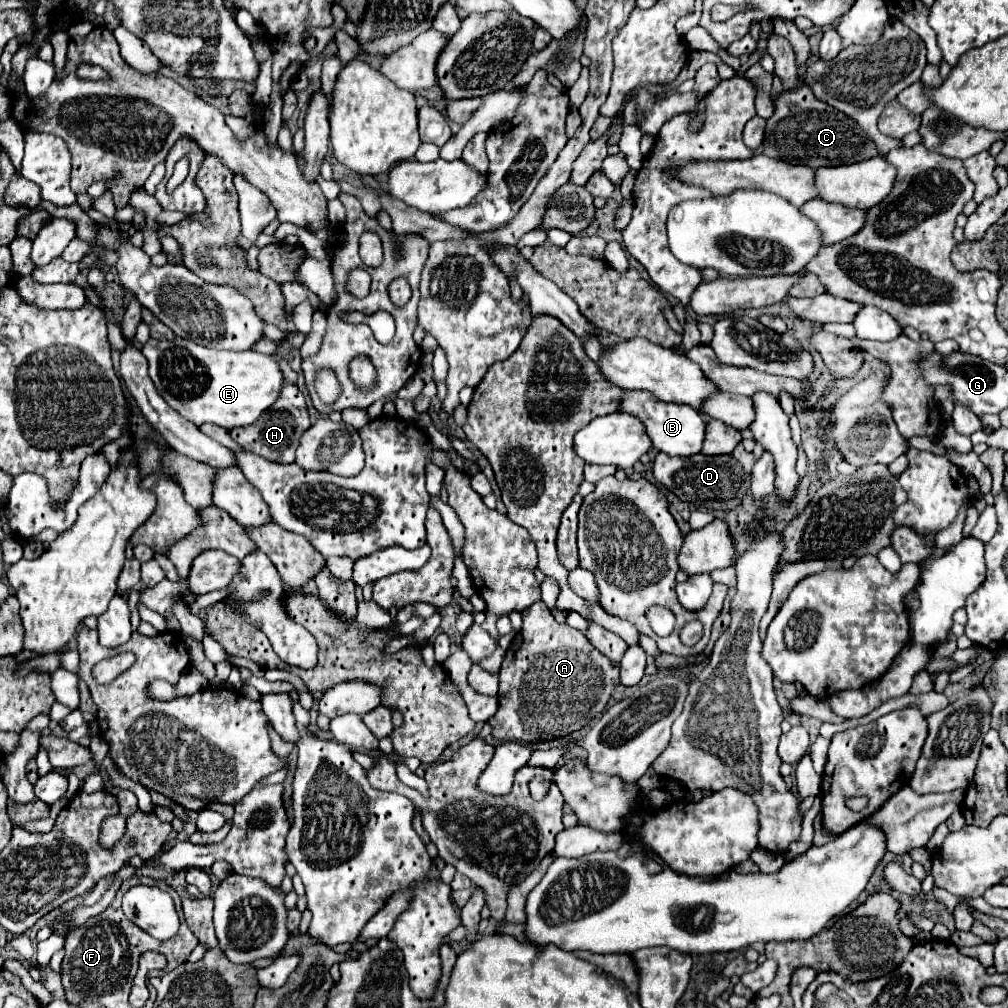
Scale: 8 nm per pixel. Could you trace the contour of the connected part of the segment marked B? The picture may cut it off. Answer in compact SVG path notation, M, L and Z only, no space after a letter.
M625 390L619 402L619 412L627 412L639 418L645 424L647 436L659 452L667 452L669 456L693 456L701 452L705 422L699 412L687 404L663 402L649 390Z

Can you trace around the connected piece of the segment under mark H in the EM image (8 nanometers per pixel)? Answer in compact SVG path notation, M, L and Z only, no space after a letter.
M283 382L279 398L275 400L275 404L269 410L265 410L259 416L257 422L243 426L243 428L233 428L229 434L243 450L259 454L271 462L291 464L291 462L295 462L295 450L299 446L299 438L303 436L303 432L309 426L311 426L311 422L309 422L309 410L305 404L305 396L301 394L301 390L295 384Z

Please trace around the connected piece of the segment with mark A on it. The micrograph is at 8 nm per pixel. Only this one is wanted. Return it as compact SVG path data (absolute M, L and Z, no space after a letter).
M539 602L523 612L523 626L513 638L499 672L499 710L489 720L495 740L545 742L573 734L597 718L615 686L619 686L619 664L599 654L585 636L559 624L551 610Z

